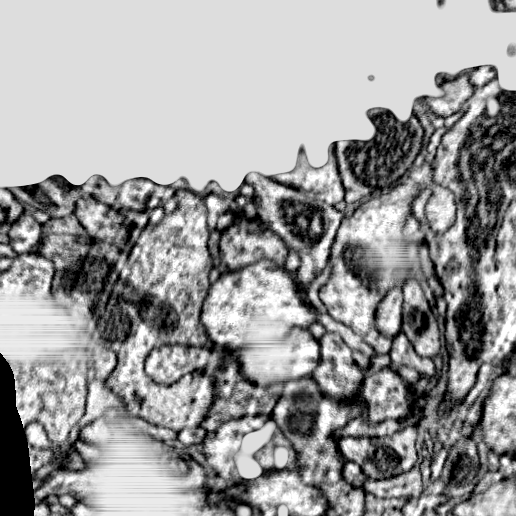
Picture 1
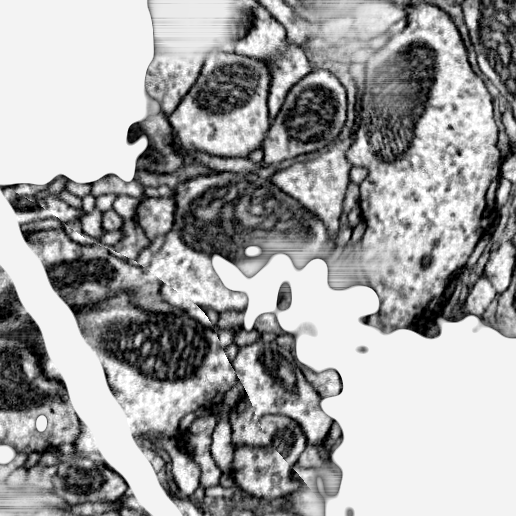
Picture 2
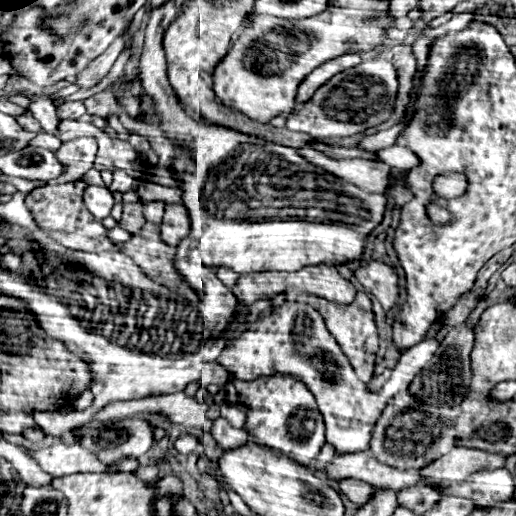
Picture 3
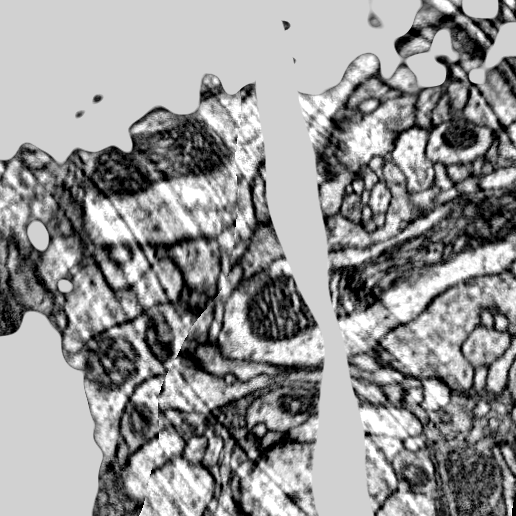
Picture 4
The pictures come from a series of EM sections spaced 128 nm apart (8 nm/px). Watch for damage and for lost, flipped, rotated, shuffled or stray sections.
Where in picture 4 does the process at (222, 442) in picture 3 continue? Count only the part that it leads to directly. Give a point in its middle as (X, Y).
(215, 445)

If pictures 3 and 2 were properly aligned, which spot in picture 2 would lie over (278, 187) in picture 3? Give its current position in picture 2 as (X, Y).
(267, 219)

